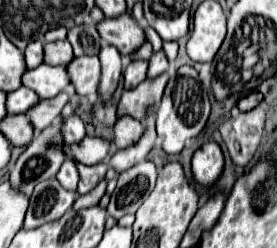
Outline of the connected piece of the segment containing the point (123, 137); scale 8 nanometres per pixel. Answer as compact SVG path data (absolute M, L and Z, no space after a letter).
M121 117L117 119L113 131L115 131L115 147L117 149L127 149L129 145L135 145L143 137L143 123L131 117Z

